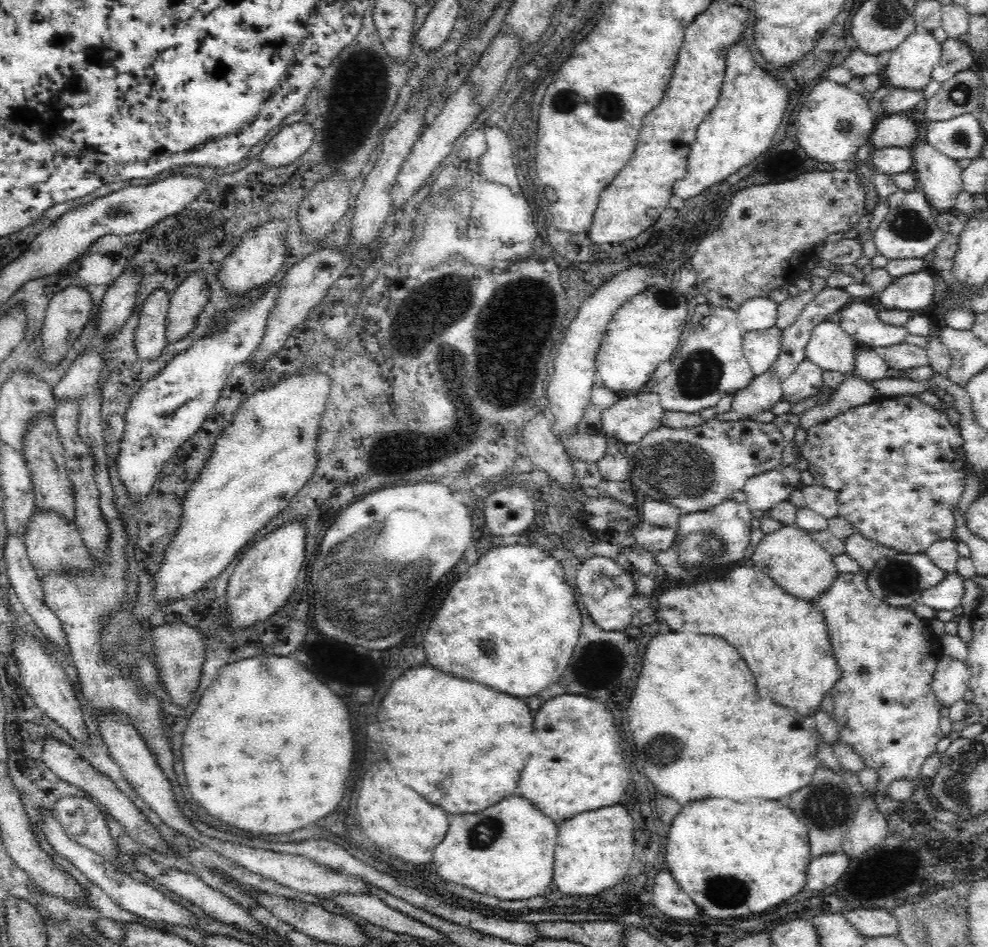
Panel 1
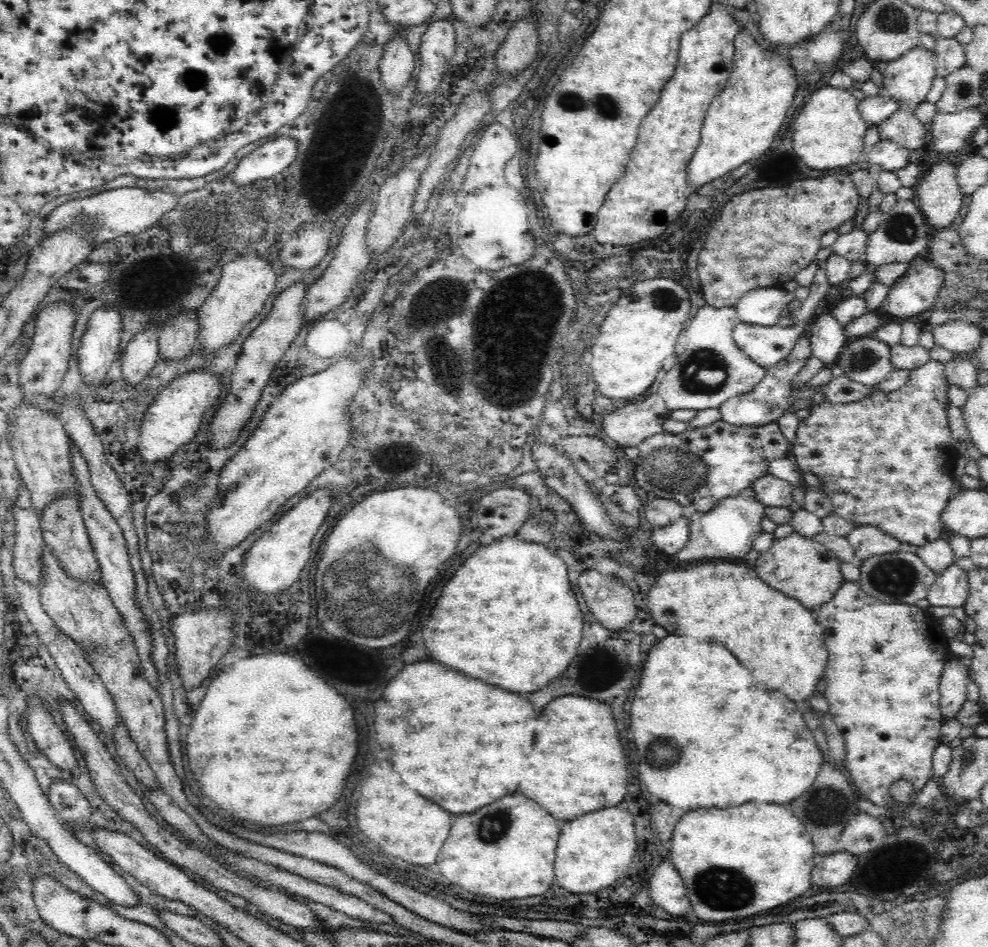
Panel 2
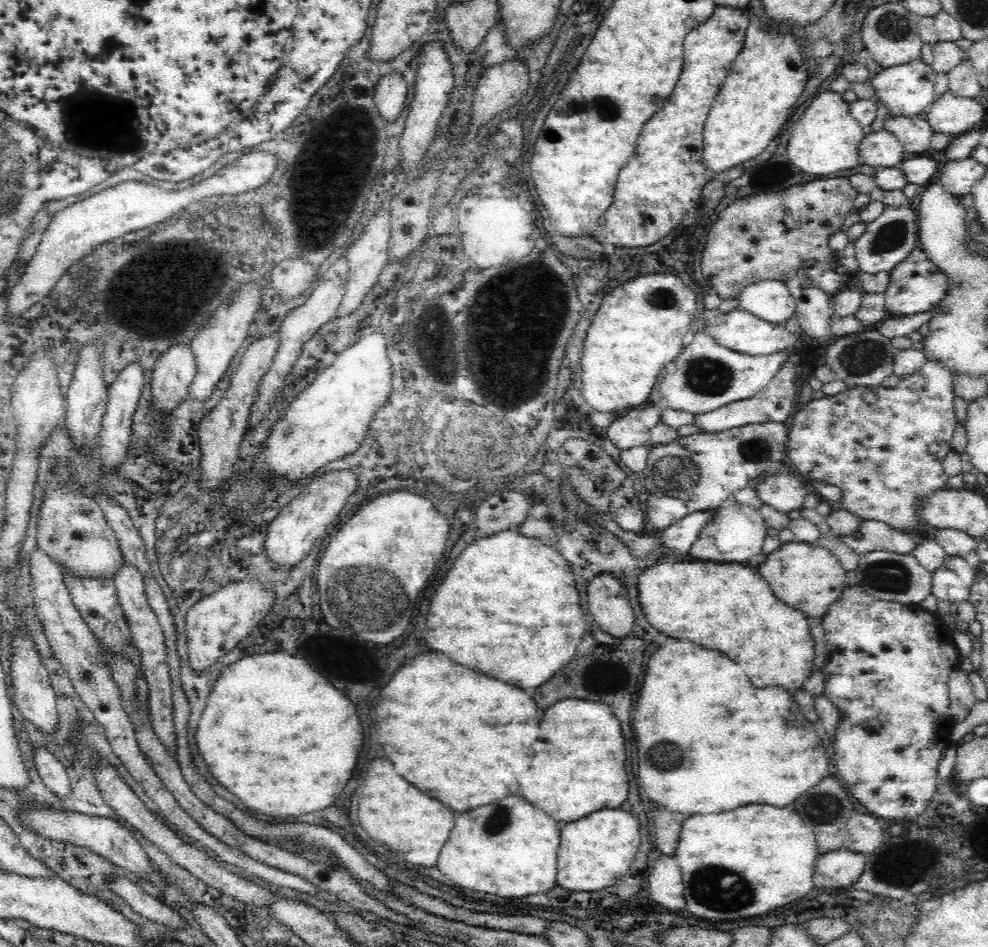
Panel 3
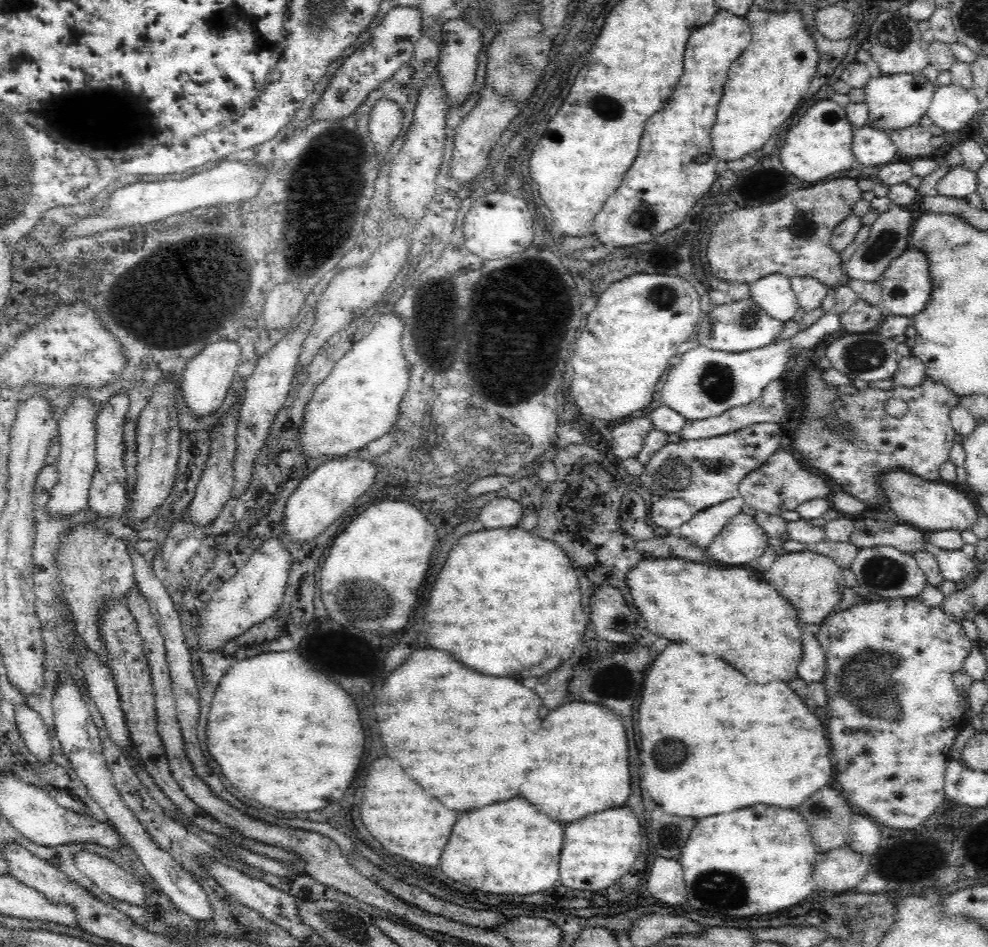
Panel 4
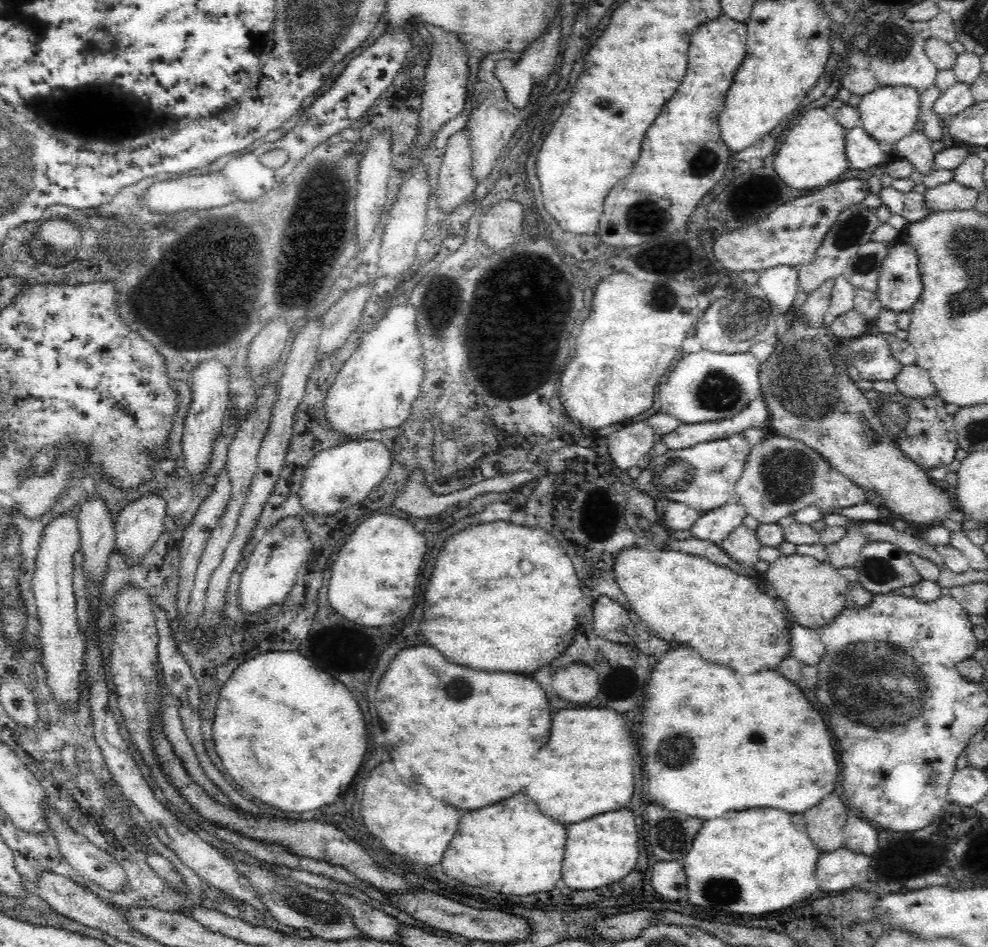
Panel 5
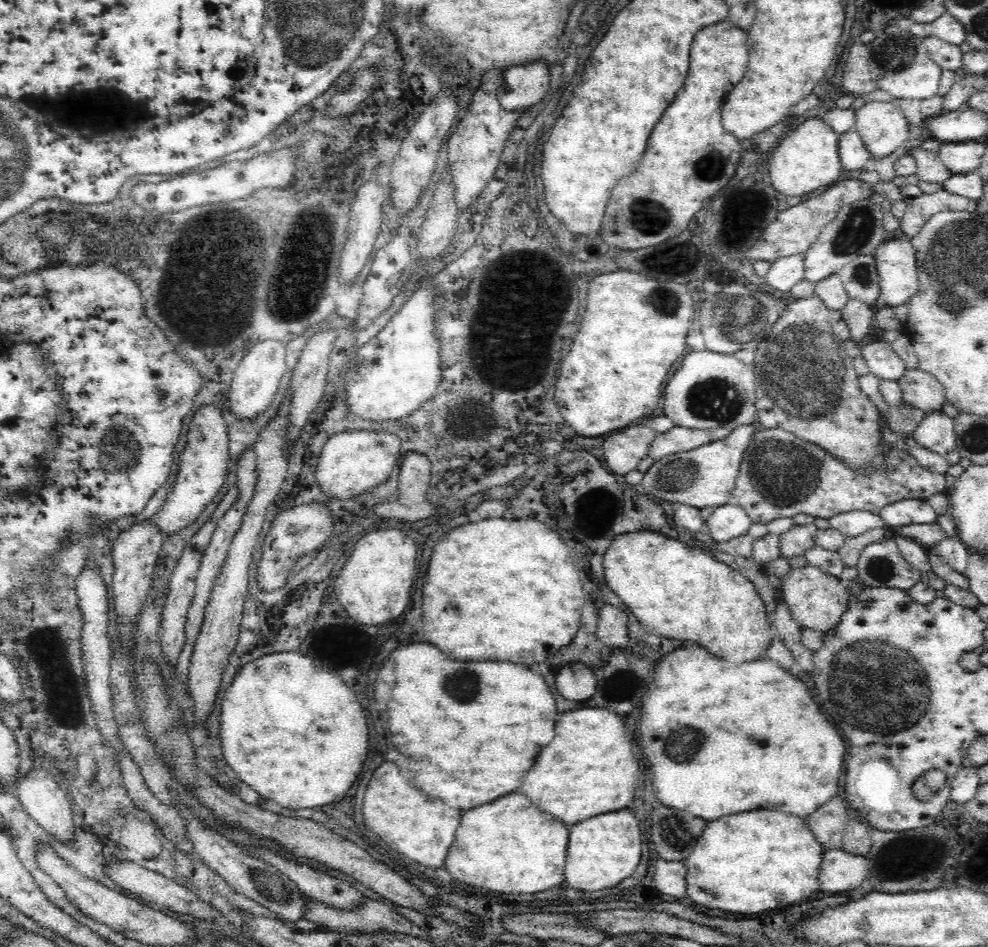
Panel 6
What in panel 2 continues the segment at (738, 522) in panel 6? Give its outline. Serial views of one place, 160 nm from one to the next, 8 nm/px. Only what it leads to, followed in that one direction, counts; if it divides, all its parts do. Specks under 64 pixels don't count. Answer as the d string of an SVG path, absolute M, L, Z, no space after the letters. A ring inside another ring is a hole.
M689 513L684 514L672 524L664 527L655 527L651 531L650 541L664 552L664 554L676 554L686 546L690 534Z

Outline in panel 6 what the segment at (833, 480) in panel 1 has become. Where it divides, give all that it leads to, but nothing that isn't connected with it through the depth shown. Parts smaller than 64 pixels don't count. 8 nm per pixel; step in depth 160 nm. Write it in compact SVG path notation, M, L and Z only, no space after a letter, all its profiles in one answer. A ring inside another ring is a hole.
M942 410L927 414L913 431L913 435L918 445L943 456L950 465L958 464L961 456L957 448L954 419Z

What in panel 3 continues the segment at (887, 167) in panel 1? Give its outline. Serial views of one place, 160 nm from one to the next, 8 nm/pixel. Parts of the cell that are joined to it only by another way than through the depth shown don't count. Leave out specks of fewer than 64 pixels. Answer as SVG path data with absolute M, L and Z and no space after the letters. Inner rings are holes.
M885 129L880 132L868 131L866 132L865 138L861 141L858 148L858 156L864 158L864 164L873 167L890 167L899 166L904 158L904 151L902 150L900 142Z

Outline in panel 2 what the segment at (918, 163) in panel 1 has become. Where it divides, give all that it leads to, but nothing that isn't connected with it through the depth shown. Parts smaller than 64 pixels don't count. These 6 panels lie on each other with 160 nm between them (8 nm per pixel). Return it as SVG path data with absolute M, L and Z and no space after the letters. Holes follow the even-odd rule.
M942 156L916 185L918 206L931 233L954 227L962 193L955 180L955 164Z

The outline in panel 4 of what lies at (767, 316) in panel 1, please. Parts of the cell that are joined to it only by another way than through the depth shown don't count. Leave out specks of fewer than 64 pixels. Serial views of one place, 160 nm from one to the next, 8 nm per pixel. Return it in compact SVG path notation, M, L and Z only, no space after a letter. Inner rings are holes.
M780 273L768 274L750 284L751 299L772 318L785 323L800 308L791 279Z

